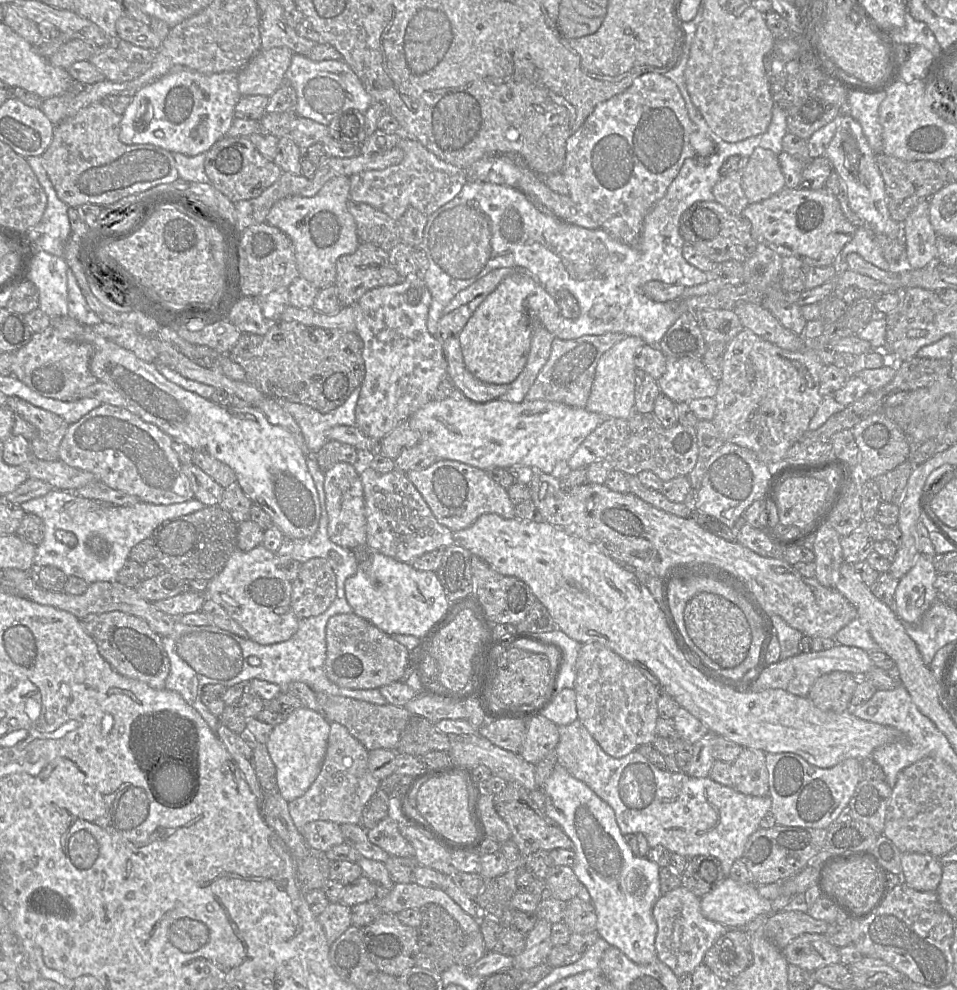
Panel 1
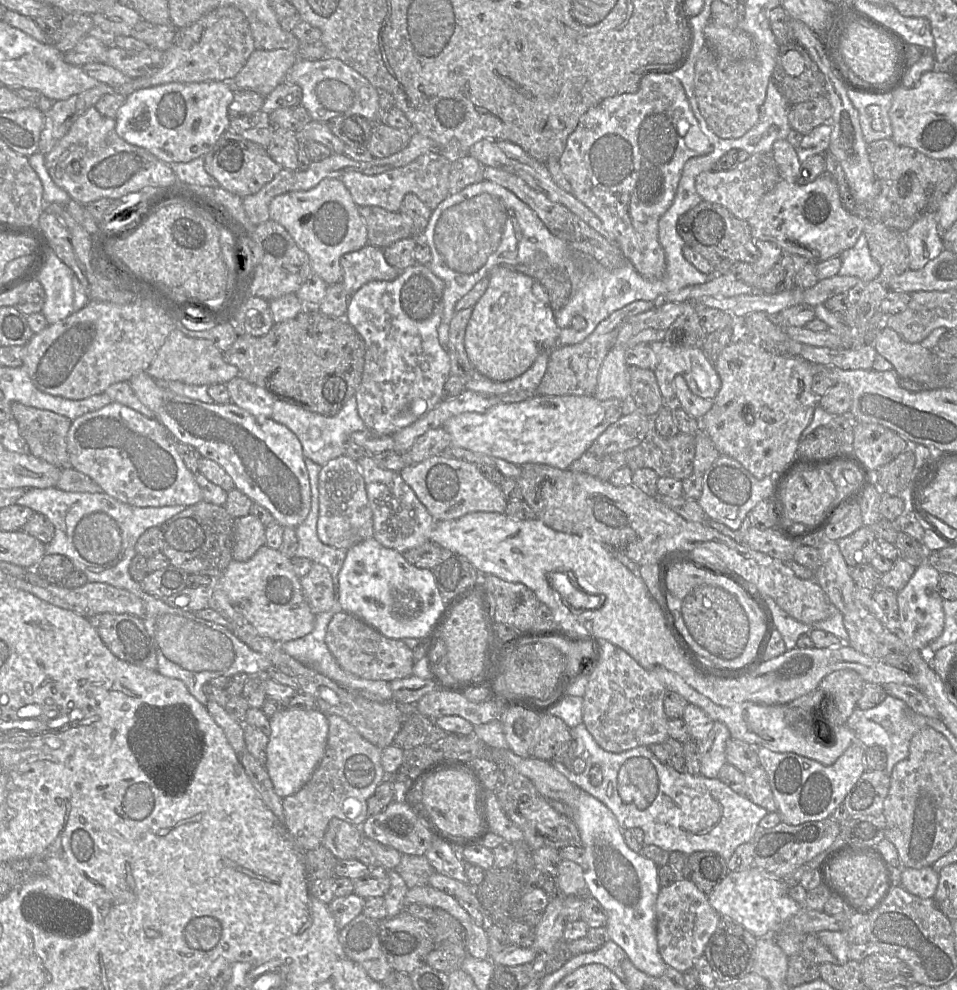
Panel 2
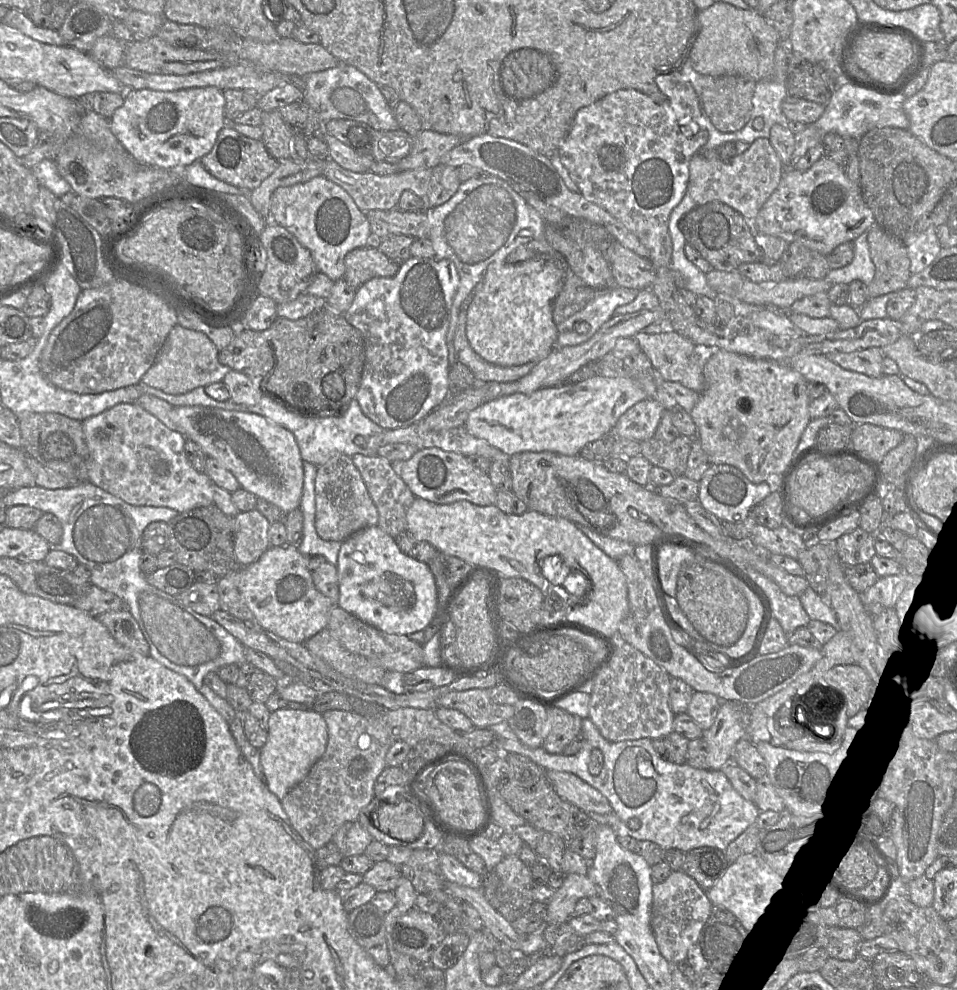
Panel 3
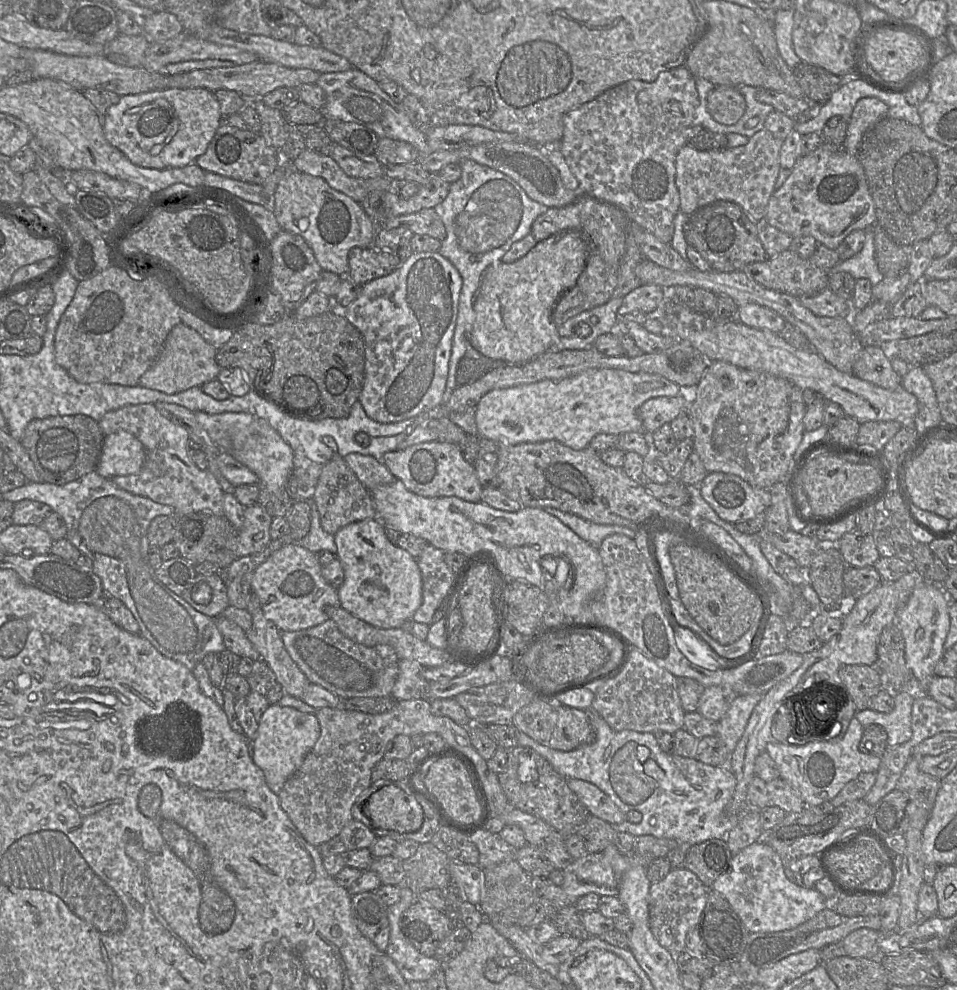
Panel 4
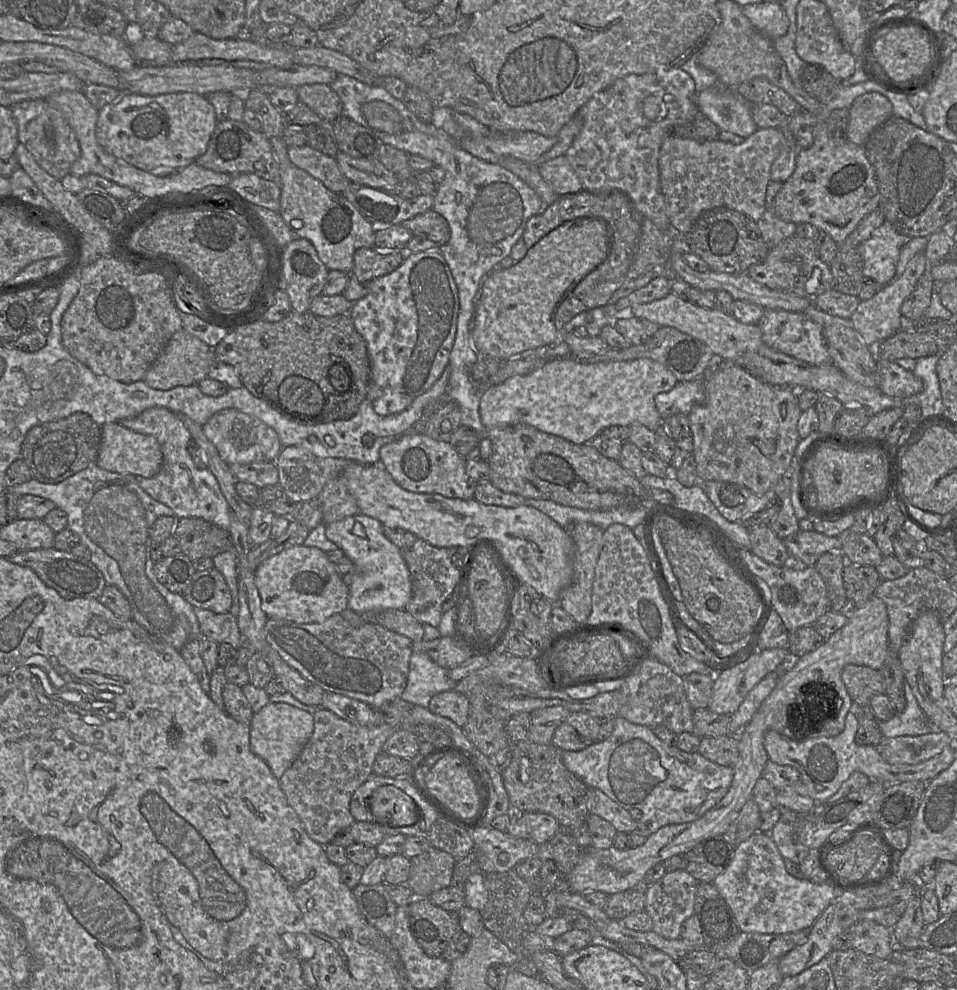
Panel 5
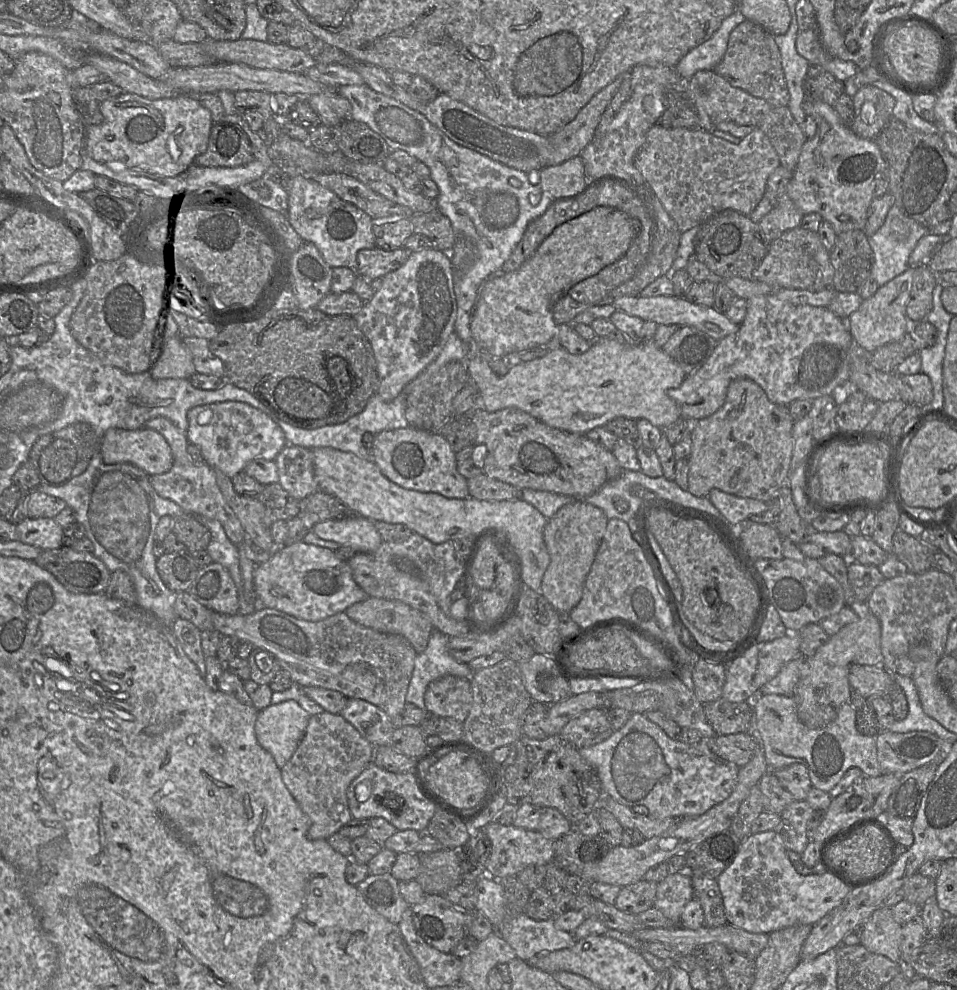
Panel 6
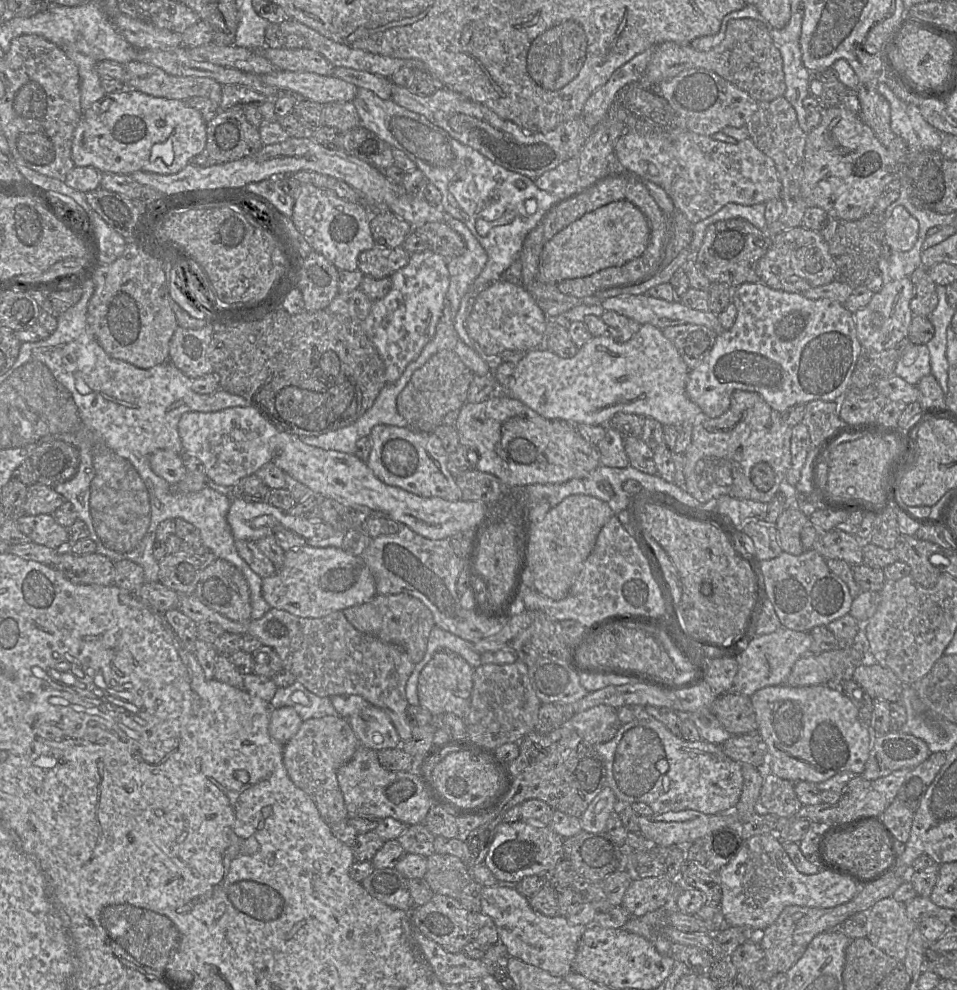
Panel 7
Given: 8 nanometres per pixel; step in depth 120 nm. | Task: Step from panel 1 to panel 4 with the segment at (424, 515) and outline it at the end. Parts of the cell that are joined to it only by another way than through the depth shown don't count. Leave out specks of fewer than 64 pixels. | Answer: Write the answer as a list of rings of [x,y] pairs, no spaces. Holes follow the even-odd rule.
[[[350,453],[343,458],[358,480],[369,491],[377,486],[390,484],[397,479],[383,462],[372,456]]]

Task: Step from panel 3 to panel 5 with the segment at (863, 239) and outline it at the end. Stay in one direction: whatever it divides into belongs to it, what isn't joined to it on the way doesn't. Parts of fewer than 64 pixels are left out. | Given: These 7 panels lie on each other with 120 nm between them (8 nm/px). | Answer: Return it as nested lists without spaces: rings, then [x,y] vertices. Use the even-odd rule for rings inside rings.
[[[885,220],[869,239],[858,246],[864,263],[863,275],[872,278],[878,286],[891,282],[901,249],[909,240]]]

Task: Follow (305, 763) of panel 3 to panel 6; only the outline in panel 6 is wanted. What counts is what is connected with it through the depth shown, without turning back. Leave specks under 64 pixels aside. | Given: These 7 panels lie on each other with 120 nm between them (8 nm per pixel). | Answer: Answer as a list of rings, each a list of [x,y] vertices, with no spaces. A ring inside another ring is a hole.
[[[295,700],[270,704],[259,711],[255,723],[256,738],[272,754],[280,769],[304,737],[310,716]]]

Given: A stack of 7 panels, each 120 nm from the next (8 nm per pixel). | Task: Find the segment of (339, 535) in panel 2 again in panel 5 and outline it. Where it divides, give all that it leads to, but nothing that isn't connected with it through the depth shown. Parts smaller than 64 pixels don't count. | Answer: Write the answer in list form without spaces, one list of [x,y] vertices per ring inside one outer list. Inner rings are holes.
[[[339,475],[330,480],[318,495],[325,525],[359,514],[355,498],[347,489],[346,479]]]

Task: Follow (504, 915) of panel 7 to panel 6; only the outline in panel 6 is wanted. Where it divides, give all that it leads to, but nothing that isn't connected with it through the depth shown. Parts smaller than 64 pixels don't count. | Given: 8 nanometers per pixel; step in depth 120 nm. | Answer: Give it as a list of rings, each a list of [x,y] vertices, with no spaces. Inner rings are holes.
[[[489,876],[481,877],[476,882],[476,909],[481,911],[491,922],[494,931],[499,934],[515,951],[516,958],[527,961],[540,952],[552,952],[572,947],[576,941],[571,933],[558,930],[554,918],[536,921],[525,913],[510,915],[505,904],[503,886],[498,880]]]

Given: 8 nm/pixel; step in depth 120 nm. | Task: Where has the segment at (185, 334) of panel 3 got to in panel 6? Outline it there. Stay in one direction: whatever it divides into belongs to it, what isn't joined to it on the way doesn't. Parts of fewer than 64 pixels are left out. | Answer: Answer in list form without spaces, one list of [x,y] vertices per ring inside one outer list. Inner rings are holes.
[[[176,338],[149,370],[155,380],[180,378],[189,379],[196,373],[193,357],[183,338]]]

